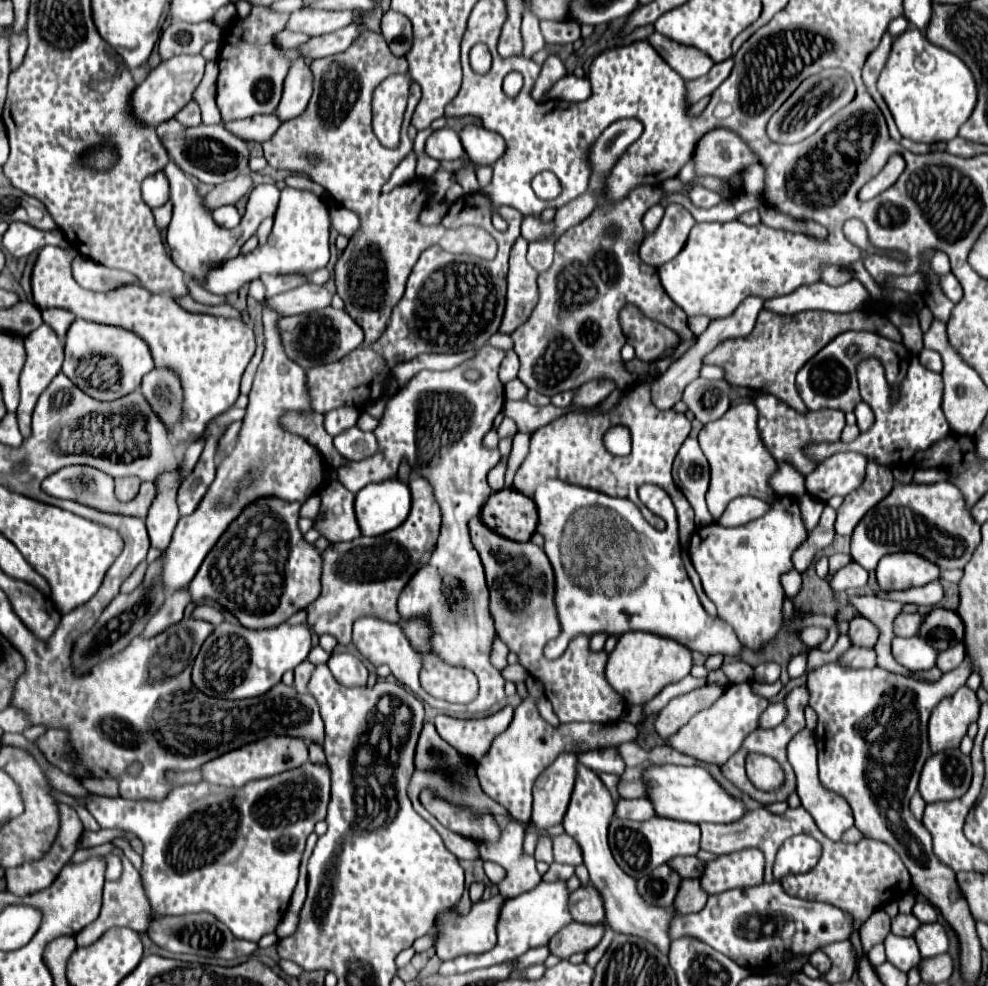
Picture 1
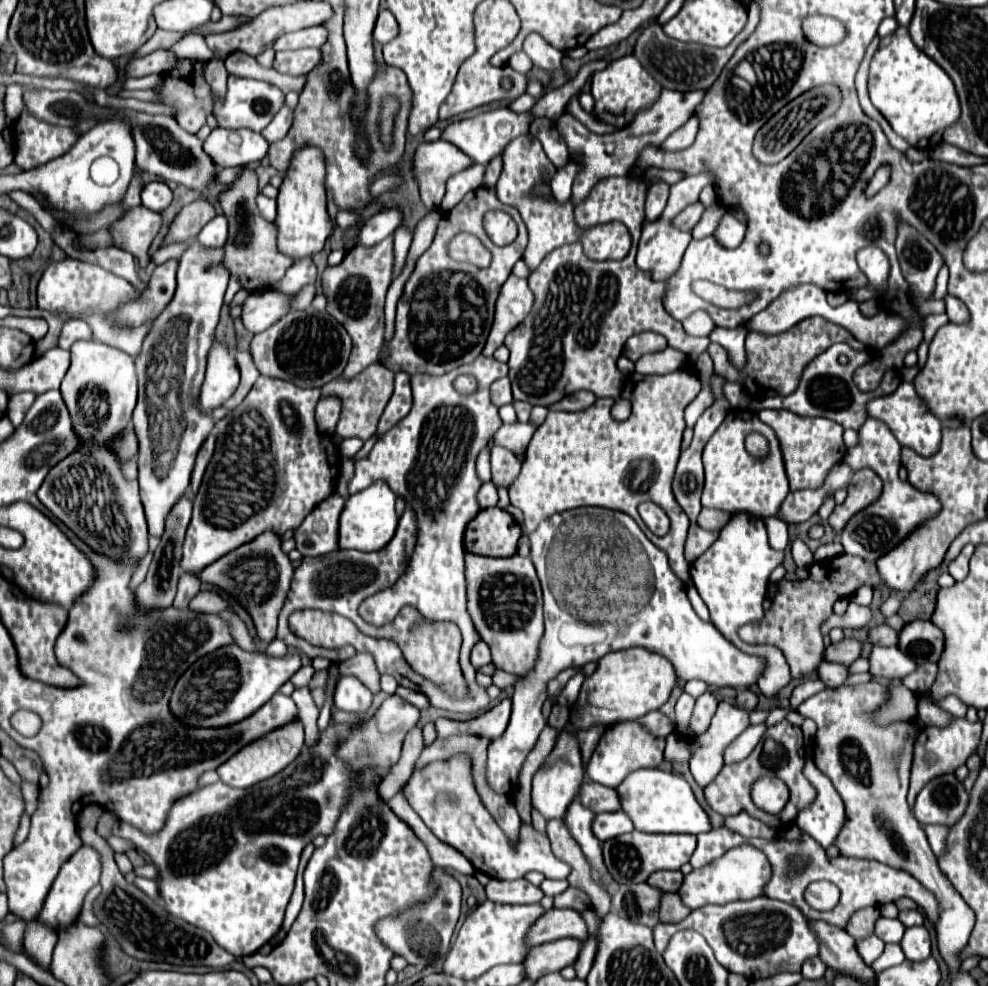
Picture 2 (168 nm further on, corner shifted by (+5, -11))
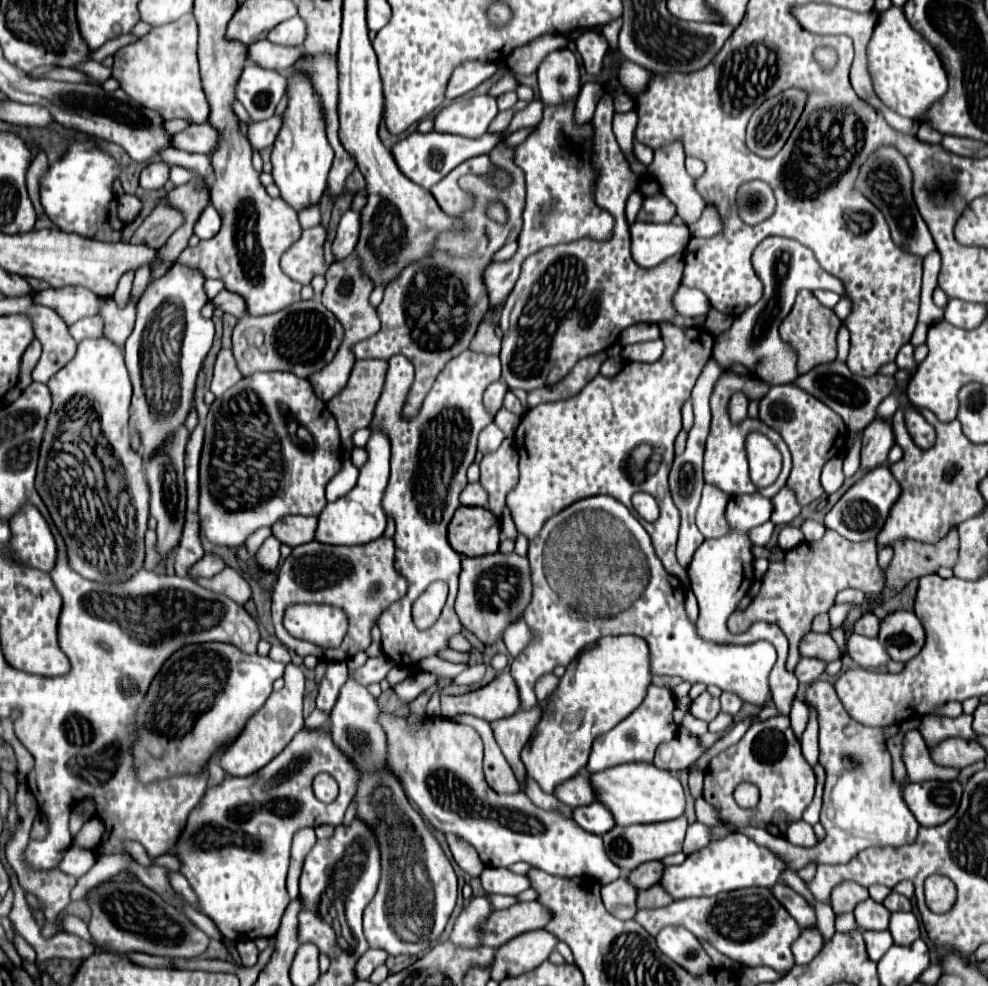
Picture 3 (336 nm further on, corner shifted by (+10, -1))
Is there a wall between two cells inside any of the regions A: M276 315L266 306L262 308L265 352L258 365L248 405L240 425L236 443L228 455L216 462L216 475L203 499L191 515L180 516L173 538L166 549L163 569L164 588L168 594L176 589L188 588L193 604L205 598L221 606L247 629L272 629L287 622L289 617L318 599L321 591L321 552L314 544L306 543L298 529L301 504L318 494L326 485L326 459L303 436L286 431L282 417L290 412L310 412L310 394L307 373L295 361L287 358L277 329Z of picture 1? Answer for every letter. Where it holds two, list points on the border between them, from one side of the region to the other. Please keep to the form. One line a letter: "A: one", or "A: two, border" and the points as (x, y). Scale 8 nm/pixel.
A: two, border (300, 504), (272, 496), (252, 501), (208, 551), (188, 587)

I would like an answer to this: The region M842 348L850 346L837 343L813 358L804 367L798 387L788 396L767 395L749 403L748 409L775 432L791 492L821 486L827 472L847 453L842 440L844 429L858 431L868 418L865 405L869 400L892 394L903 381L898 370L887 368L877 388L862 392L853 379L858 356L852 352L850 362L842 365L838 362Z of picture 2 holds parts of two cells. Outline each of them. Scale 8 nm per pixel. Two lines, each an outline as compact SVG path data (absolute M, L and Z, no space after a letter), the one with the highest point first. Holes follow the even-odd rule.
M837 343L816 356L816 358L813 358L804 367L798 387L788 396L767 395L767 397L751 399L748 409L754 413L762 409L788 410L788 412L802 417L828 418L846 429L850 428L858 431L868 418L865 405L869 400L892 394L903 381L903 378L898 370L887 368L877 388L872 391L862 392L862 390L858 389L853 379L858 356L852 352L850 354L850 362L847 362L847 365L842 365L838 362L842 348L850 348L850 346L846 346L845 343Z
M762 409L757 416L775 432L791 492L821 486L827 472L847 453L848 448L842 440L845 428L828 418L802 417L788 410L771 409Z

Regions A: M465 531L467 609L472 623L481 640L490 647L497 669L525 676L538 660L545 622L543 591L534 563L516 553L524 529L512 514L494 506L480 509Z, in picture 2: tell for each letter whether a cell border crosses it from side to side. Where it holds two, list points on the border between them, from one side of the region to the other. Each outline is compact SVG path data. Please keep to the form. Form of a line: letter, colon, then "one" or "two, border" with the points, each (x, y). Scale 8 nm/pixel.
A: two, border (466, 551), (469, 550), (481, 555), (496, 557), (516, 554)

